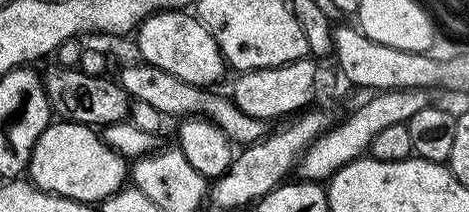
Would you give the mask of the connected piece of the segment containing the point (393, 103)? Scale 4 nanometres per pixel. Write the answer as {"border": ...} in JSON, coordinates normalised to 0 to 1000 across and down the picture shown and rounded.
{"border":[[[840,415],[827,434],[800,434],[793,472],[783,472],[751,547],[733,542],[729,566],[714,580],[697,623],[689,623],[676,646],[646,717],[633,769],[633,811],[644,844],[667,849],[674,858],[695,858],[706,844],[710,816],[727,802],[727,783],[736,783],[744,764],[768,750],[789,703],[795,651],[821,613],[827,594],[846,594],[849,585],[870,590],[874,561],[896,519],[921,505],[930,486],[932,453],[925,415]]]}

